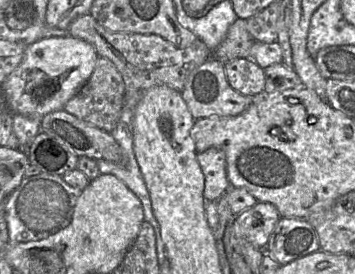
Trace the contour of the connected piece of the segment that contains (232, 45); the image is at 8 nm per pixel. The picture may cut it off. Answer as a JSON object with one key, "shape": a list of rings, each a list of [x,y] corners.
{"shape":[[[237,18],[229,27],[225,39],[212,52],[211,58],[215,58],[223,64],[237,58],[248,58],[253,38],[247,30],[246,19]]]}

